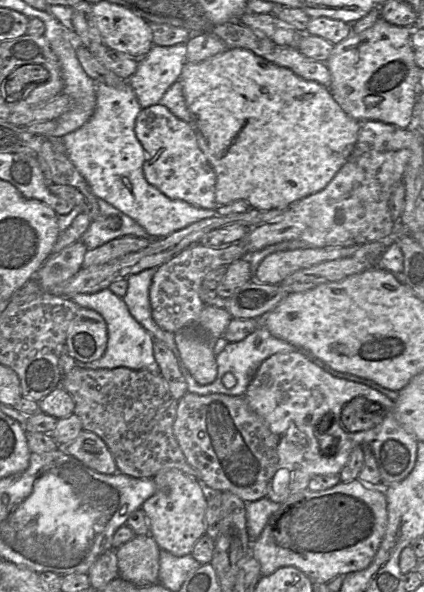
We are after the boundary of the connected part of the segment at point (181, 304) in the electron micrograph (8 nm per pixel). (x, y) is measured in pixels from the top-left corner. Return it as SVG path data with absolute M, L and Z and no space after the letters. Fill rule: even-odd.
M243 240L223 247L195 244L159 266L149 289L152 317L157 325L175 334L194 324L205 306L201 299L201 286L205 276L220 266L228 266L244 258L247 254Z

